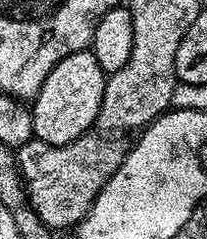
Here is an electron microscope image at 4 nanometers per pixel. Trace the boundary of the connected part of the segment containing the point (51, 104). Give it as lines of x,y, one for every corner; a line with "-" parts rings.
83,51
64,59
59,58
46,76
46,91
42,89
35,94
37,97
30,109
34,137
54,146
71,146
72,142
95,126
105,91
106,73
98,65
96,54

